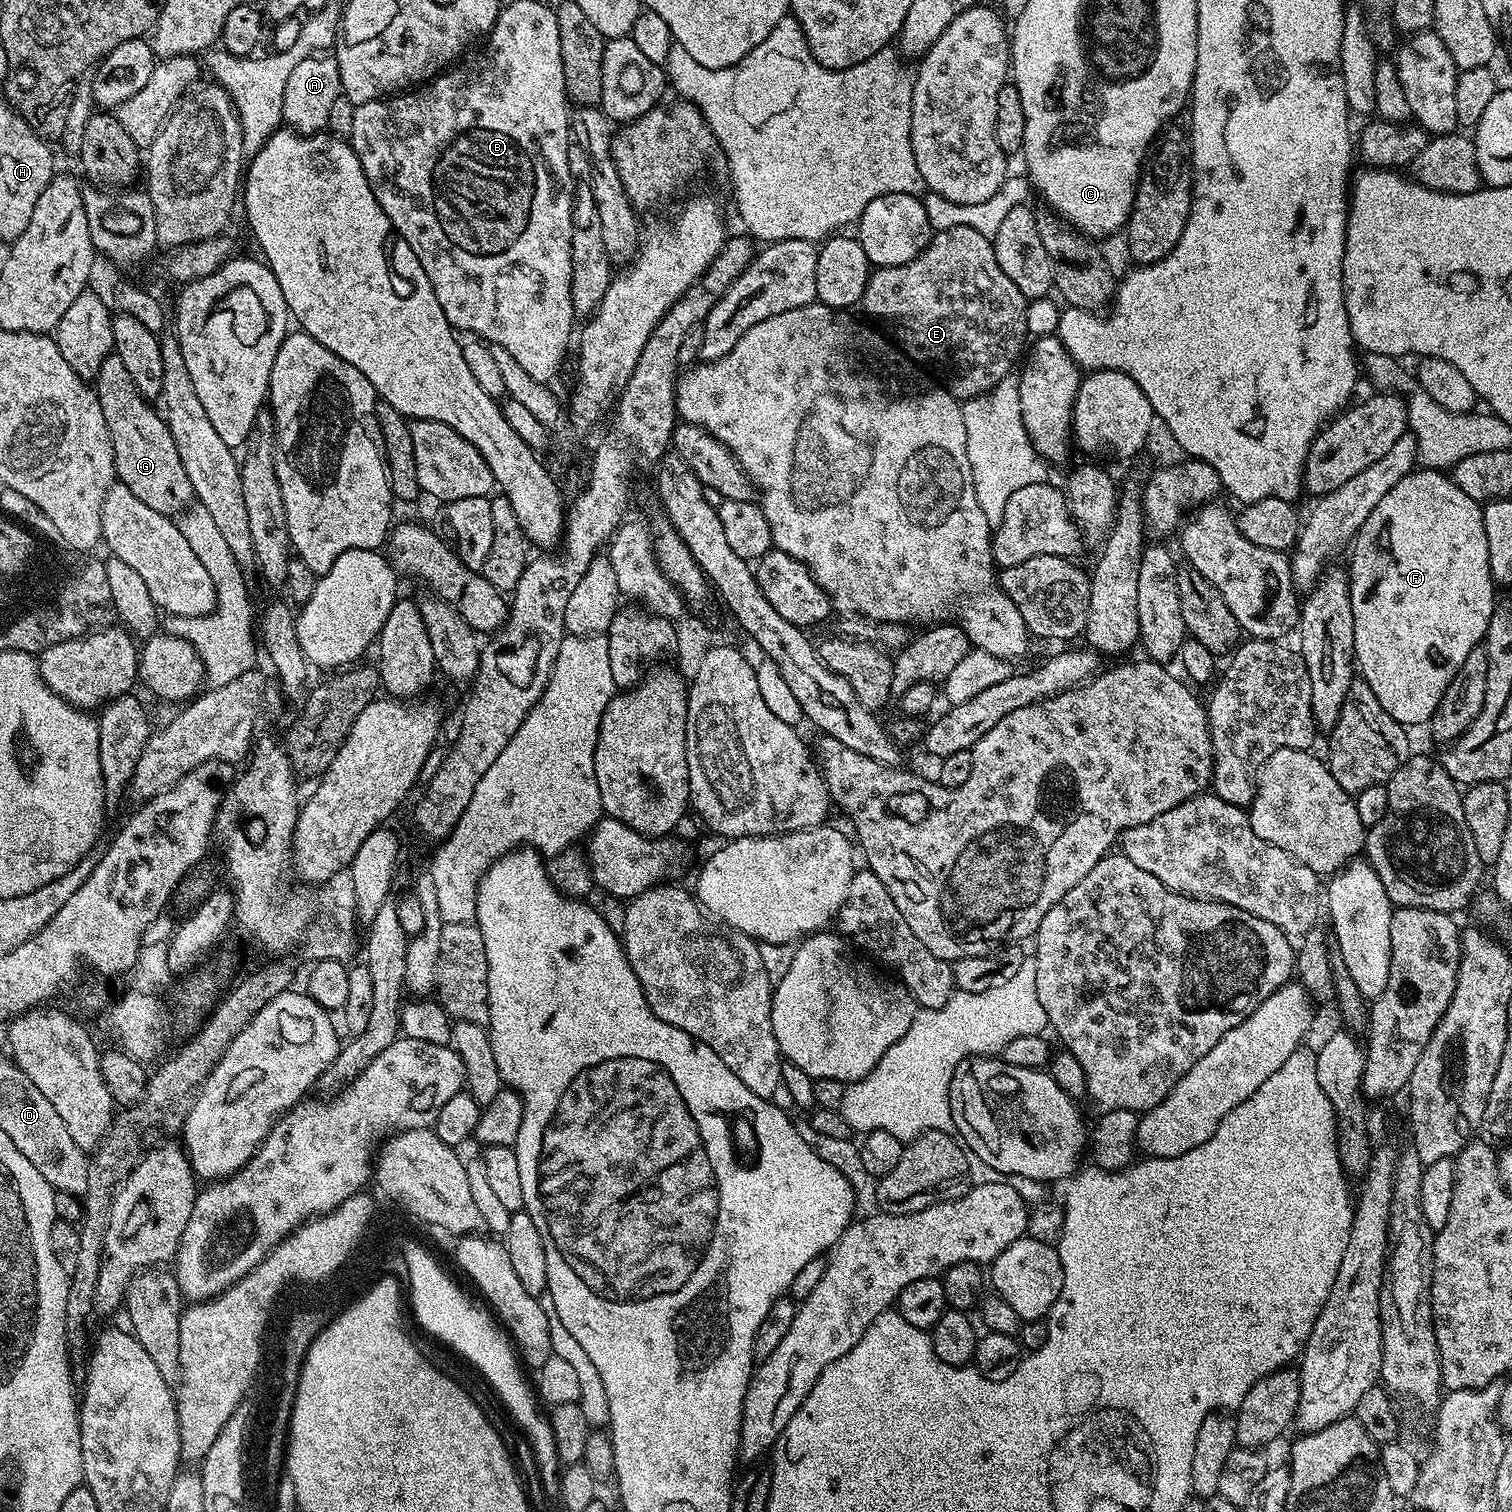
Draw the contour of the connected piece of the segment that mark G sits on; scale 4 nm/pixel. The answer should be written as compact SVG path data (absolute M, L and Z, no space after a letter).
M115 354L108 355L102 362L94 381L96 397L102 406L102 418L106 418L106 430L110 430L110 446L114 446L114 466L116 480L126 485L134 494L134 498L146 502L150 510L158 510L163 516L175 517L193 503L190 478L186 478L186 470L182 470L182 458L178 458L178 446L174 446L174 438L170 434L167 422L159 411L152 409L153 405L145 400L138 386L130 378L122 358Z

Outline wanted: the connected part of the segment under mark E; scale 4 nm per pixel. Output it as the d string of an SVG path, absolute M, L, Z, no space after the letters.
M968 226L935 231L918 258L902 266L876 268L866 282L862 301L865 314L881 320L892 331L891 339L908 359L921 366L937 364L948 375L946 387L961 402L989 392L1017 367L1030 340L1026 322L1028 306L1022 290L1018 290L1018 286L1006 278L1002 266L998 266L992 240Z

